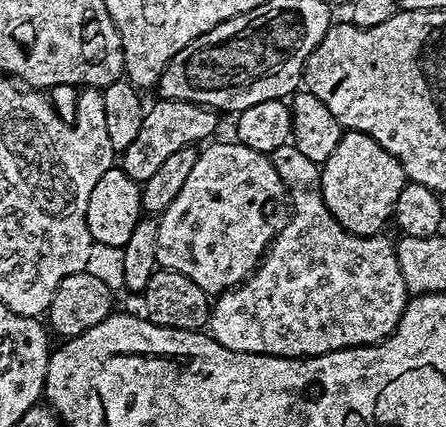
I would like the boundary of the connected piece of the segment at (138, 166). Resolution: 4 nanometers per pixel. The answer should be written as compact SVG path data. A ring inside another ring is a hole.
M177 99L155 100L156 104L149 106L144 113L142 129L134 136L134 141L126 145L126 149L119 156L118 163L122 170L134 180L143 185L147 179L154 177L155 171L162 166L162 161L170 157L170 153L178 153L178 149L198 143L198 139L208 141L216 131L217 112L210 107L203 107L201 103L178 101Z

